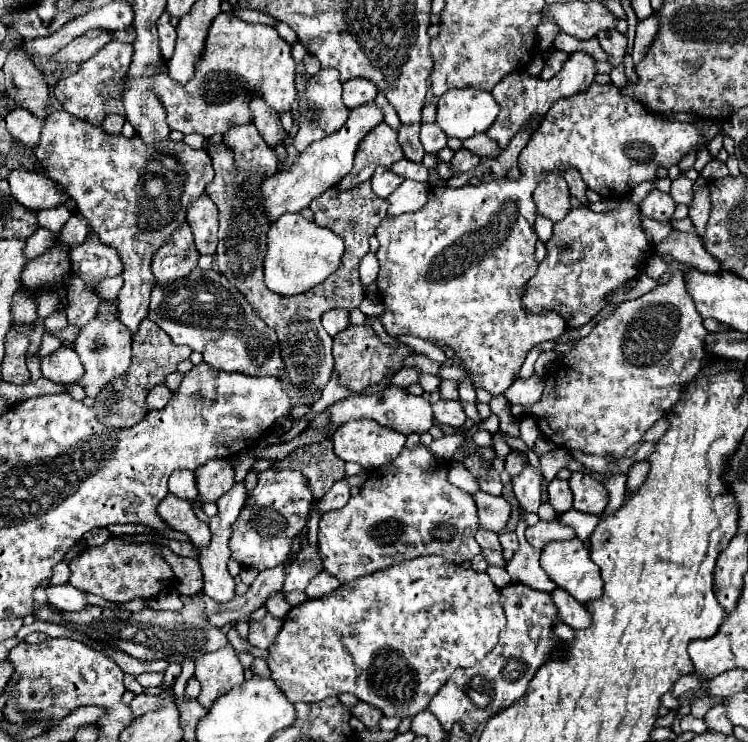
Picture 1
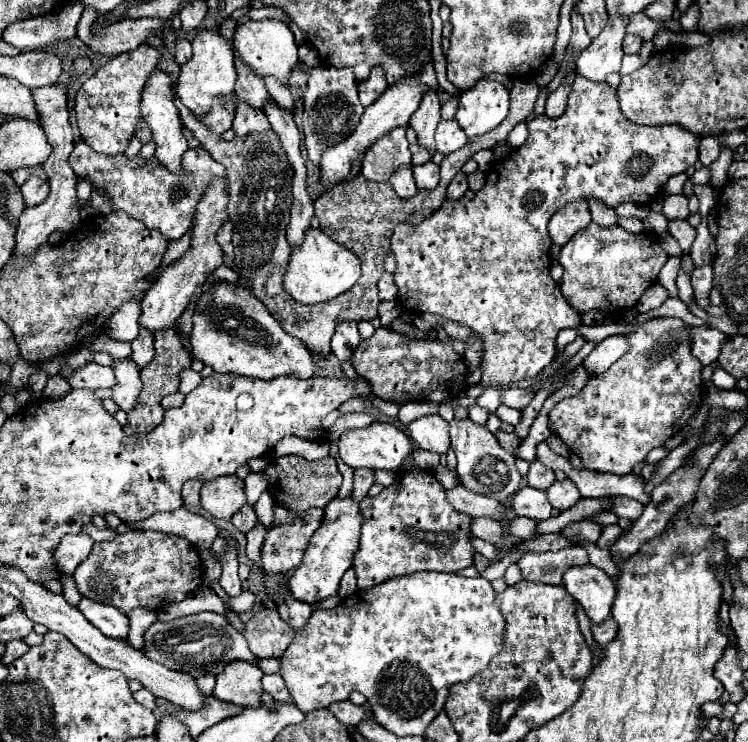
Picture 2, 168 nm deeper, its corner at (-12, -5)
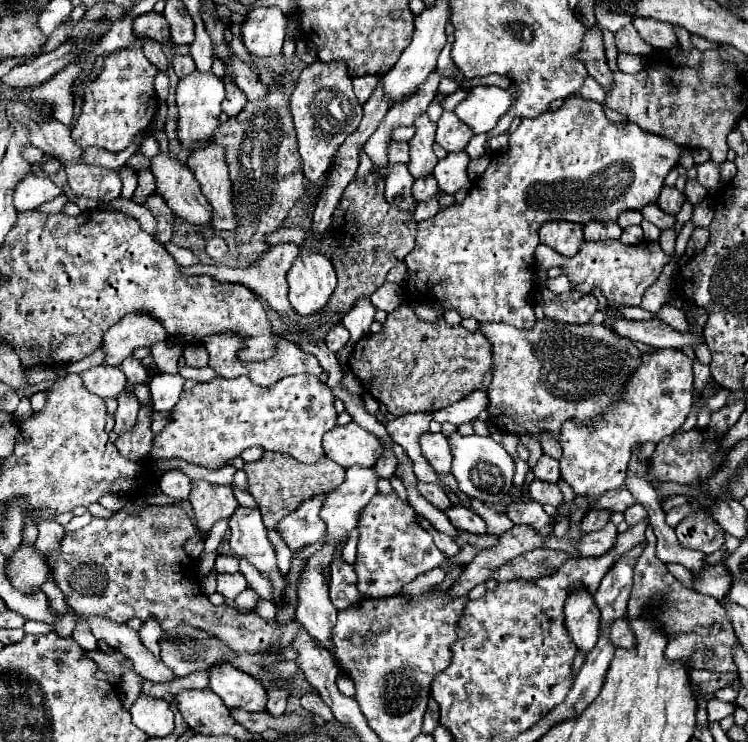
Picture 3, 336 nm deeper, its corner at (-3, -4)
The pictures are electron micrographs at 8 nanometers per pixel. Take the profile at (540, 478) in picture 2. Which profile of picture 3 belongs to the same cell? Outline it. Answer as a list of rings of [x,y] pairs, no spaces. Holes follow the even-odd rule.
[[[541,455],[541,459],[537,461],[537,465],[531,471],[533,471],[535,479],[555,483],[559,479],[559,461],[557,459],[551,459],[547,455]]]

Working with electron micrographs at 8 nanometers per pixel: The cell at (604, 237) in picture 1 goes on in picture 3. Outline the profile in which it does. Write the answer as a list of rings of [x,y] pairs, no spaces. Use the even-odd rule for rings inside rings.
[[[583,241],[577,255],[565,257],[557,251],[551,251],[547,245],[539,245],[535,249],[535,259],[539,269],[551,269],[561,267],[563,273],[569,277],[575,291],[589,295],[593,289],[601,289],[609,305],[639,305],[643,291],[655,283],[659,277],[663,265],[669,261],[669,257],[661,251],[659,243],[643,241],[637,245],[623,245],[621,241]]]

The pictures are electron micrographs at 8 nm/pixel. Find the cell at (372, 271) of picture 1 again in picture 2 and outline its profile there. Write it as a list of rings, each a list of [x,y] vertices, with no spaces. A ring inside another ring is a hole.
[[[384,272],[384,276],[382,276],[380,282],[378,282],[378,290],[380,290],[380,300],[382,300],[382,302],[384,302],[384,300],[396,300],[398,288],[396,288],[396,284],[394,284],[392,274]]]

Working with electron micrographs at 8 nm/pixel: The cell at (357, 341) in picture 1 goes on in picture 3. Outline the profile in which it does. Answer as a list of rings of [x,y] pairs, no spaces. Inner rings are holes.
[[[399,305],[389,313],[381,333],[367,333],[361,341],[355,343],[353,353],[349,357],[349,369],[355,377],[361,379],[363,389],[375,397],[381,405],[387,407],[387,413],[399,417],[405,413],[433,413],[443,407],[457,403],[467,397],[471,391],[481,389],[481,377],[493,363],[491,345],[481,333],[471,333],[461,325],[451,327],[445,319],[435,323],[425,323],[417,319],[409,305]]]

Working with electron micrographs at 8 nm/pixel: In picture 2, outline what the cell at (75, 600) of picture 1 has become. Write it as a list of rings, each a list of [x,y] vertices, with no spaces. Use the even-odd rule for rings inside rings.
[[[82,598],[78,604],[78,610],[90,620],[90,624],[94,624],[100,632],[104,632],[104,636],[120,638],[120,640],[128,638],[130,622],[128,622],[128,616],[118,608]]]

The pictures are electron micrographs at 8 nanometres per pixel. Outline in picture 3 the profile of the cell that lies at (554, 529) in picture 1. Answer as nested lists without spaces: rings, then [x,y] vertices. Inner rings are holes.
[[[587,511],[587,515],[583,515],[579,529],[581,533],[591,533],[591,531],[599,531],[607,521],[609,521],[611,513],[609,511]]]

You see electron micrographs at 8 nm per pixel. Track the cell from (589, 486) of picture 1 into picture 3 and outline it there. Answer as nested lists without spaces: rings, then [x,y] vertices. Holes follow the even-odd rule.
[[[637,503],[625,509],[625,521],[627,521],[627,525],[635,525],[635,523],[639,523],[645,517],[647,517],[645,509],[641,505],[637,505]]]

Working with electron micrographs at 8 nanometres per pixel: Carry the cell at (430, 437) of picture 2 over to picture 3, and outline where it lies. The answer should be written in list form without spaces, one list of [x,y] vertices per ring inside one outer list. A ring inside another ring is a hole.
[[[423,433],[419,437],[419,445],[423,451],[423,457],[435,467],[439,473],[449,473],[451,469],[451,453],[449,453],[449,443],[443,433]]]

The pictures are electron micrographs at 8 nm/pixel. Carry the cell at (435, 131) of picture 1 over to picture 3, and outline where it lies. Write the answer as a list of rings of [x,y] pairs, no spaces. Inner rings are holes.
[[[443,113],[437,121],[435,143],[439,143],[445,151],[463,151],[471,139],[471,129],[457,119],[455,113]]]

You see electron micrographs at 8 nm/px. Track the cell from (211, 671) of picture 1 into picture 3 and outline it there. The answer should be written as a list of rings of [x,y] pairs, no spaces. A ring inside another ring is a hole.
[[[221,663],[209,673],[209,689],[217,693],[227,707],[243,707],[247,711],[265,711],[267,693],[263,685],[245,671],[237,671],[231,663]]]

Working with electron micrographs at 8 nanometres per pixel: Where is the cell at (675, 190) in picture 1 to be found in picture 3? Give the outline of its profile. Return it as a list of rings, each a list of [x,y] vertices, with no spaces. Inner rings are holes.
[[[691,179],[691,181],[687,181],[685,195],[687,195],[687,199],[689,199],[693,205],[699,205],[699,203],[705,199],[705,195],[707,195],[707,189],[705,189],[703,185],[699,185],[695,179]]]

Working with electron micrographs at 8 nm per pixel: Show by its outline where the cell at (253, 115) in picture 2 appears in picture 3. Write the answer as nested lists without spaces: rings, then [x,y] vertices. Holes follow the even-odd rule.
[[[225,83],[225,89],[227,89],[227,97],[225,97],[223,105],[221,105],[223,113],[227,113],[229,117],[235,117],[245,107],[247,97],[243,95],[243,91],[239,91],[239,87],[235,83]]]

